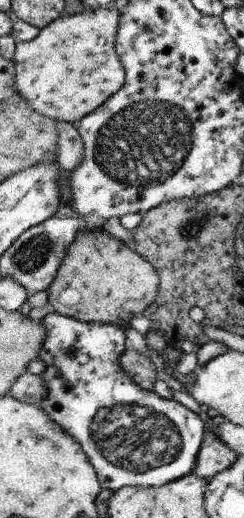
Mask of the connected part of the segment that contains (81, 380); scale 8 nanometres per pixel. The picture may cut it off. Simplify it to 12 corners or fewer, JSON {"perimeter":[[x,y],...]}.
{"perimeter":[[57,312],[41,407],[102,489],[193,474],[206,423],[121,367],[125,329]]}

